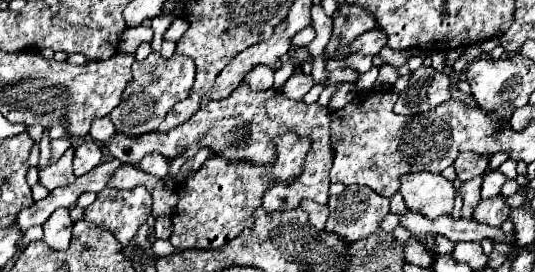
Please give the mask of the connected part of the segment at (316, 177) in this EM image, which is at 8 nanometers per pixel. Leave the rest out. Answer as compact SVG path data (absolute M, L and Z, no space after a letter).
M242 83L226 99L210 101L204 109L198 109L180 127L174 127L166 133L154 133L152 131L150 135L134 135L134 137L116 133L110 141L104 143L104 147L112 157L116 157L122 163L130 163L130 165L136 165L144 155L154 153L154 151L172 159L196 143L200 147L212 147L214 155L222 155L228 161L252 161L252 163L268 165L274 161L274 141L272 139L276 135L290 131L290 129L302 137L312 139L312 149L306 155L304 173L290 187L286 187L282 183L274 183L266 191L266 197L262 197L262 201L264 201L262 207L270 213L272 211L284 211L284 209L296 209L304 197L326 205L328 203L328 187L330 187L328 173L332 167L328 109L318 105L318 103L308 105L304 101L288 99L282 93L276 93L272 89L270 91L252 91L246 83Z

